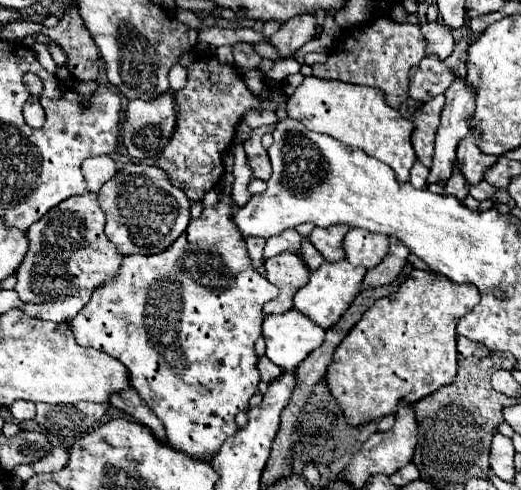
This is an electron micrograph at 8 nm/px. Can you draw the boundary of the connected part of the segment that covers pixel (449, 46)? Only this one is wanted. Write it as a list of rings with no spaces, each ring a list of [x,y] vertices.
[[[423,23],[421,33],[427,41],[425,55],[435,55],[439,59],[447,59],[453,53],[453,45],[455,45],[453,33],[447,31],[447,27],[443,27],[441,23]]]

